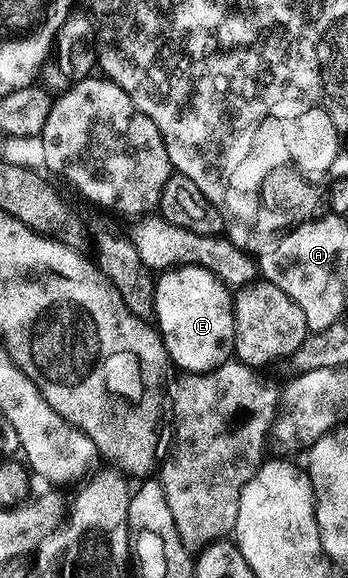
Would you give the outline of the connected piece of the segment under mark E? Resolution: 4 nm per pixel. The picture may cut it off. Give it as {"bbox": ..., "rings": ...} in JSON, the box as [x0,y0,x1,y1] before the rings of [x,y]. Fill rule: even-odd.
{"bbox":[155,267,233,373],"rings":[[[205,267],[171,268],[156,279],[155,326],[164,339],[168,358],[184,373],[212,371],[233,358],[233,292]]]}

